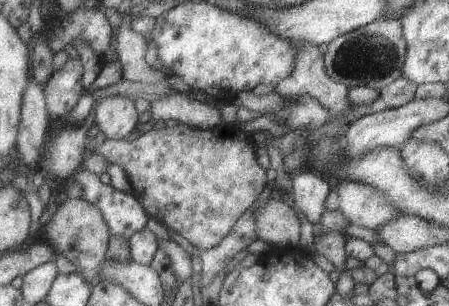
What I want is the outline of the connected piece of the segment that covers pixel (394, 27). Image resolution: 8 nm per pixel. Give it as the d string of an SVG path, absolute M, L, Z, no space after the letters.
M397 18L375 19L365 26L346 32L323 47L324 69L336 83L353 87L366 86L379 92L397 77L401 77L406 55L406 42Z

